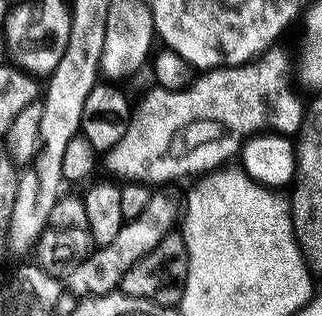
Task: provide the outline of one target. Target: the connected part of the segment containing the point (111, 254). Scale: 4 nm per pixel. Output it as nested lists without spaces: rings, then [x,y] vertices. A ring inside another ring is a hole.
[[[157,190],[150,195],[147,210],[139,214],[139,218],[126,220],[113,241],[94,247],[87,258],[70,276],[64,277],[63,284],[79,298],[102,296],[120,289],[123,274],[131,268],[140,256],[150,252],[168,232],[174,231],[179,220],[179,200],[168,196],[165,190]],[[174,223],[174,224],[173,224]]]

